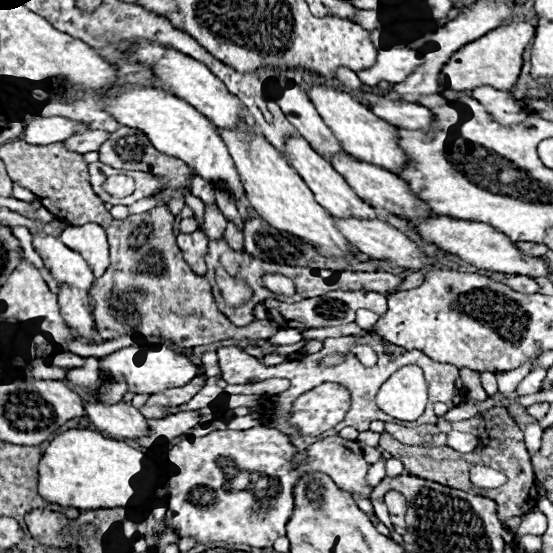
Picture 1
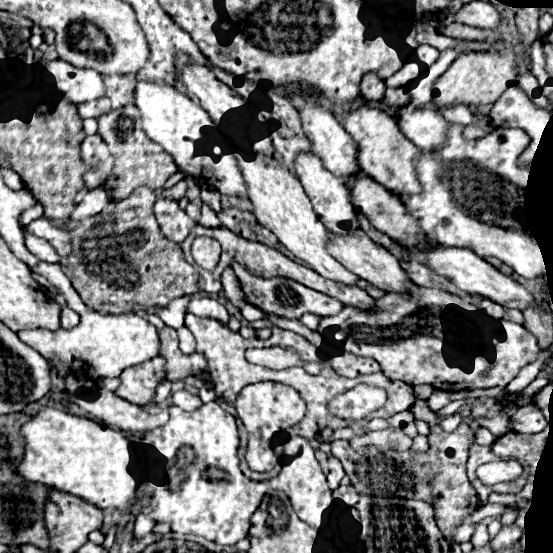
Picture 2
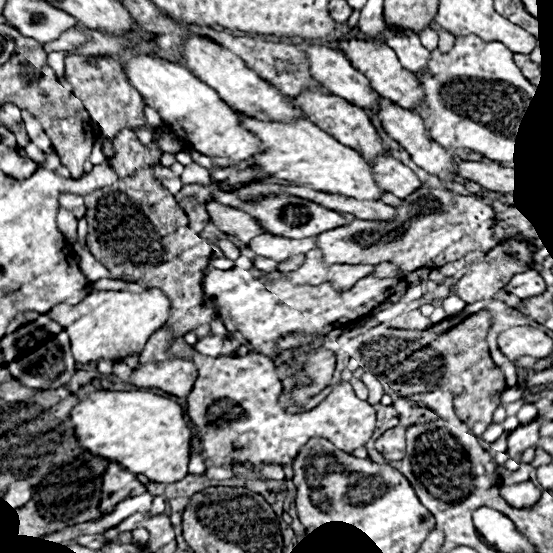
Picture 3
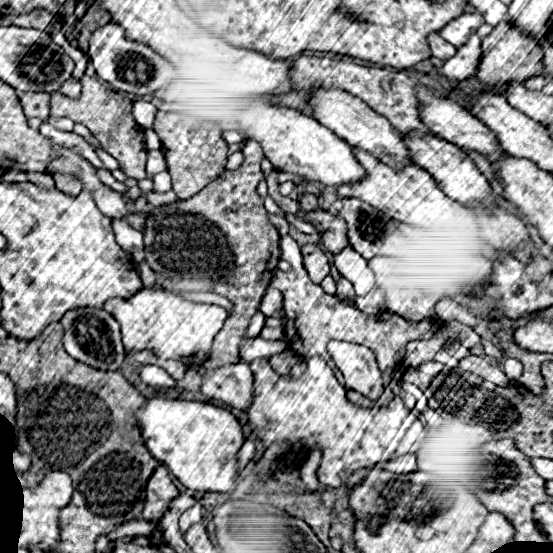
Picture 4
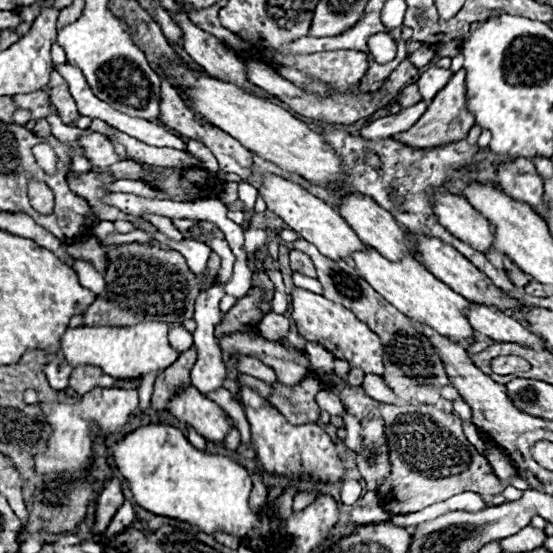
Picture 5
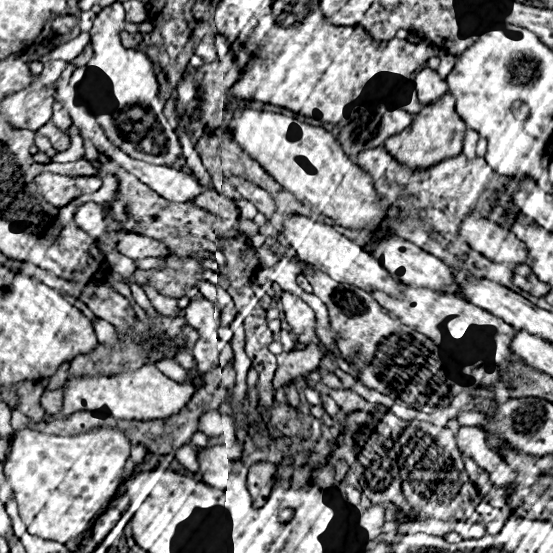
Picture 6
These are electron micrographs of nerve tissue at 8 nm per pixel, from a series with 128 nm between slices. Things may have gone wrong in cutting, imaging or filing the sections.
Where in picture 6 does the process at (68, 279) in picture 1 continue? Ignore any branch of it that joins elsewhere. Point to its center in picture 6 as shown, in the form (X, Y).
(106, 334)

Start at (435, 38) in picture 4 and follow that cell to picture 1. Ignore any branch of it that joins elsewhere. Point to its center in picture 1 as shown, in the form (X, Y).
(347, 78)

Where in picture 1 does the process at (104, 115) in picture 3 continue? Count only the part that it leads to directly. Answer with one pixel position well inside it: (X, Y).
(127, 149)

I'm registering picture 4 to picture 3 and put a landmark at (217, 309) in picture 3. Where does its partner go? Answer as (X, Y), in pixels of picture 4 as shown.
(278, 311)

